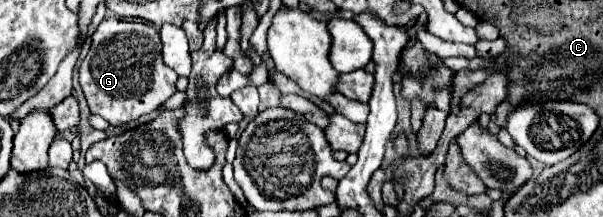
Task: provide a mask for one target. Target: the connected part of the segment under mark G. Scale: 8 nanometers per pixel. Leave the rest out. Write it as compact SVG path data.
M105 18L91 38L93 44L79 68L79 84L93 114L105 118L113 128L125 126L173 96L179 76L161 60L161 40L155 26Z

